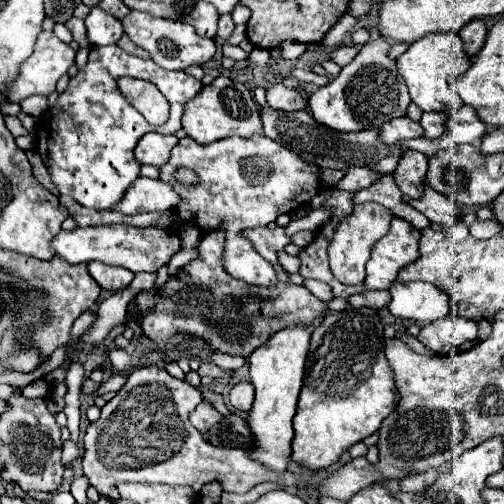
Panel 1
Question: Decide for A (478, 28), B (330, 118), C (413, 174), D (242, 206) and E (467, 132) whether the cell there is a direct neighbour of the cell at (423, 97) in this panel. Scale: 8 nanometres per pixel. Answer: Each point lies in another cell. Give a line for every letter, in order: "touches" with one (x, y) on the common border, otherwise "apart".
A: touches (463, 45)
B: touches (404, 80)
C: apart
D: apart
E: touches (456, 108)

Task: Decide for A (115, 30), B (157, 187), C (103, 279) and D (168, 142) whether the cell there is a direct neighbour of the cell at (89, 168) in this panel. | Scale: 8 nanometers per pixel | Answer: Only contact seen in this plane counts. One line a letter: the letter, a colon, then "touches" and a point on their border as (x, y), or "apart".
A: touches (103, 45)
B: touches (122, 193)
C: apart
D: touches (141, 138)

